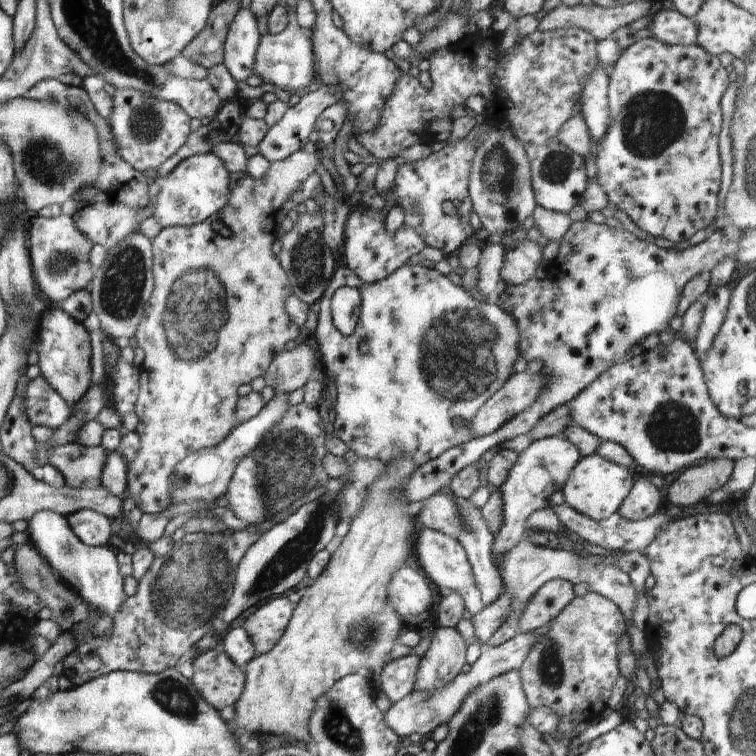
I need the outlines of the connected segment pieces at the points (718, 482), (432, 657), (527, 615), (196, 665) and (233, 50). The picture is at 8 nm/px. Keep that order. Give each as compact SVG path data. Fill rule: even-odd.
M716 458L707 461L701 466L687 468L685 472L675 480L669 487L669 500L676 506L694 506L704 498L708 498L718 488L722 488L733 472L732 460L728 458Z
M439 626L432 633L428 650L419 662L414 690L434 692L450 684L466 664L468 644L458 630Z
M550 579L532 596L518 620L520 633L529 633L546 626L573 599L573 584L562 579Z
M219 647L207 649L200 654L193 661L192 668L192 684L196 686L200 696L217 711L236 704L242 696L246 673Z
M250 6L239 8L229 24L223 58L224 66L236 82L244 82L253 74L260 36L257 18L252 14Z

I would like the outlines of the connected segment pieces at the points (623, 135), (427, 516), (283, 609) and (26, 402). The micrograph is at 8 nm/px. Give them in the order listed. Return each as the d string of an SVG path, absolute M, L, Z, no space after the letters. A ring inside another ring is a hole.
M641 34L636 41L628 48L622 50L620 58L614 62L609 68L609 84L608 84L608 128L604 138L600 138L596 148L596 165L597 174L595 181L604 189L608 200L614 203L622 212L626 212L636 223L640 230L644 230L647 236L666 238L674 244L688 240L695 232L706 230L716 217L718 212L718 191L720 188L720 176L722 174L722 162L720 162L720 152L718 152L718 140L720 140L720 128L714 128L710 124L710 106L706 104L706 98L702 94L708 94L706 90L712 88L712 80L710 76L714 74L718 78L718 74L722 74L722 84L724 84L724 76L726 69L722 68L720 60L712 53L706 52L700 45L692 44L692 46L671 45L660 42L650 35Z
M436 493L420 502L419 507L420 510L416 512L418 526L436 530L455 539L462 532L460 512L450 496Z
M282 595L280 598L271 598L245 620L244 630L248 632L258 655L272 650L279 642L292 618L293 610L294 604Z
M42 375L27 381L22 406L31 426L46 426L52 430L72 419L74 407L68 406Z

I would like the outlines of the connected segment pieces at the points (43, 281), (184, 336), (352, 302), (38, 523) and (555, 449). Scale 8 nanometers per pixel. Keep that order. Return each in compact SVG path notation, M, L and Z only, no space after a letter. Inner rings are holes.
M37 214L29 215L27 224L28 256L32 263L34 278L38 280L38 292L42 302L48 305L59 304L70 294L84 290L93 278L94 266L90 264L89 254L93 242L84 236L75 223L75 218L66 215L46 218Z
M304 149L293 152L288 158L281 161L272 162L267 173L261 178L252 178L247 171L230 173L230 196L228 196L228 204L204 220L204 222L194 224L194 226L173 226L163 228L158 232L158 236L152 240L152 274L154 279L154 288L148 302L144 306L143 317L138 322L137 330L135 332L136 342L144 350L144 360L139 366L139 394L134 406L134 412L138 417L138 425L136 427L136 434L140 438L140 450L134 458L134 462L128 465L128 484L126 484L128 496L134 500L136 508L143 513L158 514L165 511L172 502L168 484L170 484L170 476L176 468L176 464L180 460L184 460L188 454L202 450L202 448L212 448L218 446L224 438L227 438L231 430L234 428L234 410L236 410L236 402L238 402L238 387L244 383L250 383L254 378L260 376L264 377L272 360L277 354L280 354L286 348L286 344L290 340L295 340L300 332L299 326L296 326L292 319L286 314L284 306L288 296L292 294L291 288L288 284L286 272L278 262L277 256L272 253L272 244L278 237L277 224L275 218L282 206L286 204L286 200L290 200L298 190L300 185L314 170L316 166L323 161L322 153L308 153Z
M340 287L330 300L332 320L340 334L350 336L358 324L361 309L360 291L356 287Z
M40 510L27 521L29 542L51 566L57 576L76 592L92 609L113 617L120 612L124 600L124 577L116 561L116 555L105 546L84 544L72 530L67 517L54 510Z
M544 437L530 443L526 450L519 453L508 478L501 486L503 498L503 520L500 530L495 534L492 554L496 562L526 536L526 520L538 509L550 507L550 496L554 492L562 492L568 476L581 459L580 450L564 437Z

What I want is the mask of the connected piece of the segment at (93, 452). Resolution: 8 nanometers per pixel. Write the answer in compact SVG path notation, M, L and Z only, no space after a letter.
M77 440L50 448L48 465L59 470L72 488L98 488L107 453L99 444L91 445Z

